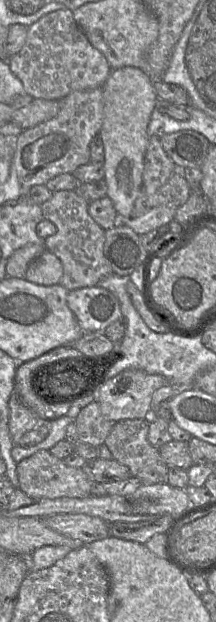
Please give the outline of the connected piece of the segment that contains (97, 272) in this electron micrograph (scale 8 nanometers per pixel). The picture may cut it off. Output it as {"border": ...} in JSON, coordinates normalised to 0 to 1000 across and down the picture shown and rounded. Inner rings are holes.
{"border":[[[338,305],[269,307],[190,330],[204,352],[231,354],[259,365],[255,376],[208,383],[208,397],[264,412],[292,426],[292,441],[273,457],[315,468],[435,461],[449,455],[519,441],[505,420],[481,410],[486,370],[468,367],[407,341],[412,326]]]}

